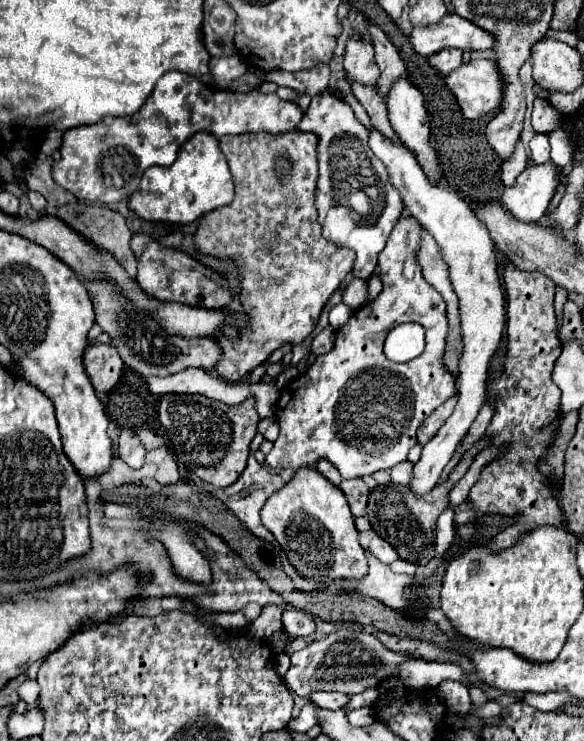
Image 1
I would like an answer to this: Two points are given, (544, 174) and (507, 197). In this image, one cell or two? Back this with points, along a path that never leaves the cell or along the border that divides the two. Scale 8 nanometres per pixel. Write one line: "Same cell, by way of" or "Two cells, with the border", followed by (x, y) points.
Same cell, by way of (521, 199)

